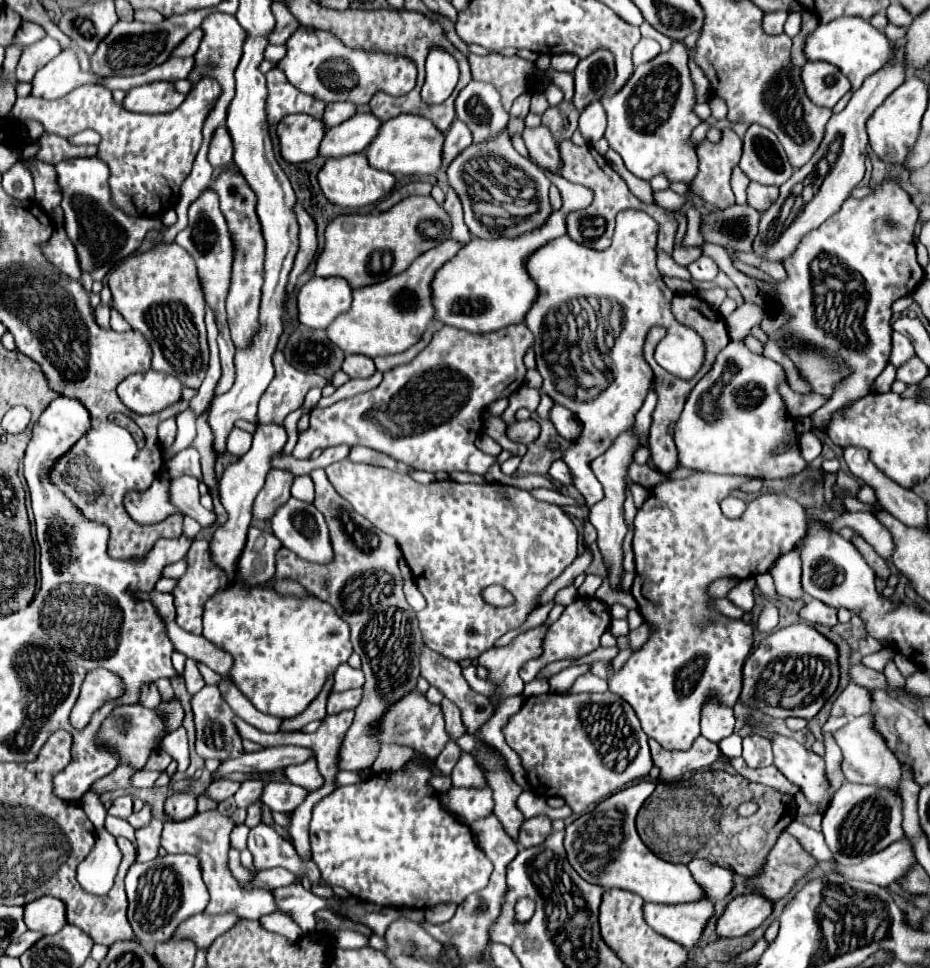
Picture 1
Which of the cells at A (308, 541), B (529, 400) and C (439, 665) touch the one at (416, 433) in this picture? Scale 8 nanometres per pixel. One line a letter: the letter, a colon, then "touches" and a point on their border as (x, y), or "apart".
A: apart
B: touches (516, 390)
C: apart

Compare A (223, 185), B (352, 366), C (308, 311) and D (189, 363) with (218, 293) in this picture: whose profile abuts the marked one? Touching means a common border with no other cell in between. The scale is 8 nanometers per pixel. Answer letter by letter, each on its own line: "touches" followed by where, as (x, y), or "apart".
A: touches (225, 305)
B: apart
C: apart
D: touches (196, 267)

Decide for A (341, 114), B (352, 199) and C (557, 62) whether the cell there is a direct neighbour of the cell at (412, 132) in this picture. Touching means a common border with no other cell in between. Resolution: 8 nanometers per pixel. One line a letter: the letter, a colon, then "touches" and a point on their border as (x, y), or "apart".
A: apart
B: touches (377, 167)
C: apart

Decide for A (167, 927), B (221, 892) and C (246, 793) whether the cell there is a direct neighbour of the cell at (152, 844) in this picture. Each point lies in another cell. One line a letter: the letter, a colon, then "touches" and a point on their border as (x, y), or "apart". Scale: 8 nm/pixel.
A: touches (147, 861)
B: touches (161, 832)
C: apart

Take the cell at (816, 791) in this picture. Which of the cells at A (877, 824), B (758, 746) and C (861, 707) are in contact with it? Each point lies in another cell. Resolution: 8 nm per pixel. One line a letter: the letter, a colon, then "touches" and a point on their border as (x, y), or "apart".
A: touches (828, 800)
B: touches (771, 749)
C: apart

